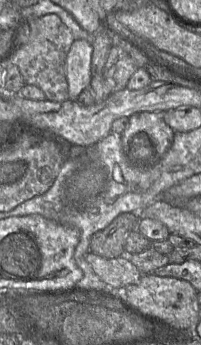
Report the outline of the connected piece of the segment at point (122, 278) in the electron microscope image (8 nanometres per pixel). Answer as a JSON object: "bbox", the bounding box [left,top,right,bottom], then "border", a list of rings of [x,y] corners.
{"bbox":[86,248,142,288],"border":[[[89,248],[86,261],[106,284],[113,288],[126,288],[128,285],[138,284],[142,273],[126,257],[106,259]]]}

